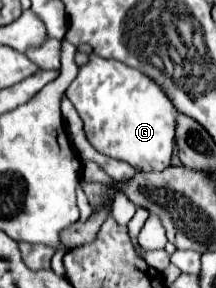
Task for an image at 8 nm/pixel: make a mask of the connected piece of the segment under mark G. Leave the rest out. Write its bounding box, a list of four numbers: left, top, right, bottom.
[65,55,177,171]

